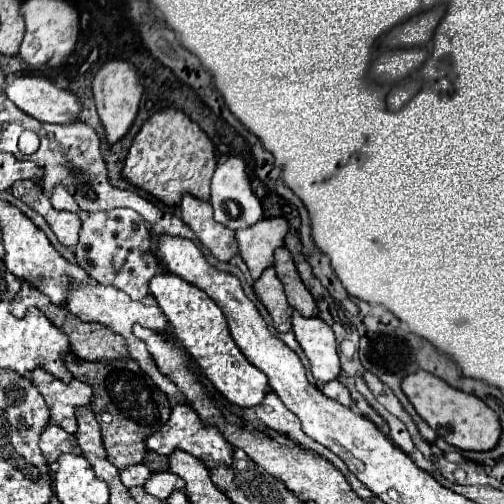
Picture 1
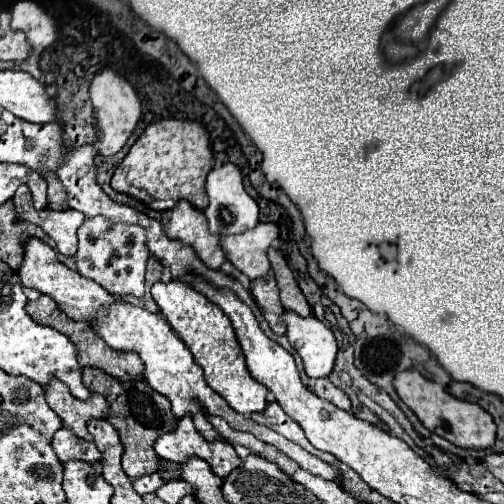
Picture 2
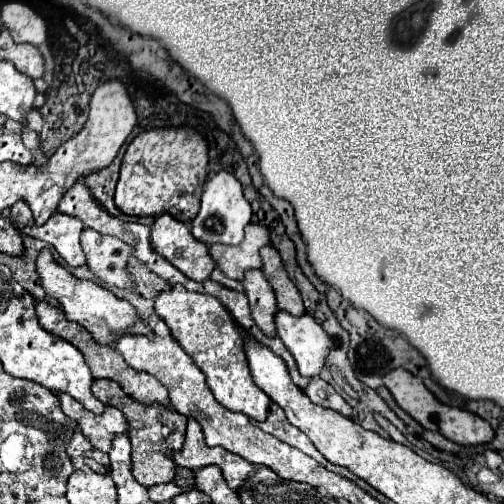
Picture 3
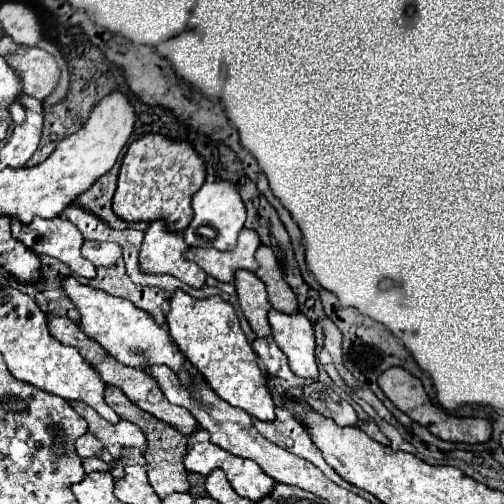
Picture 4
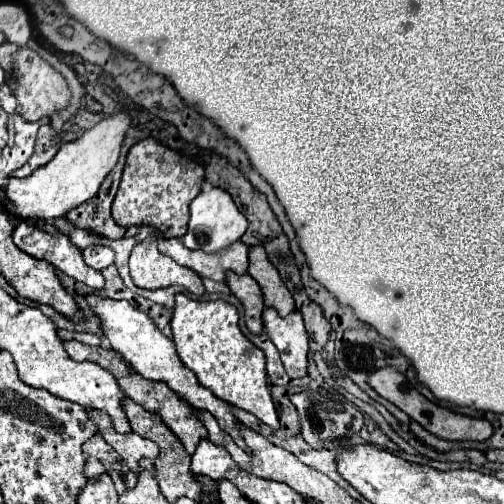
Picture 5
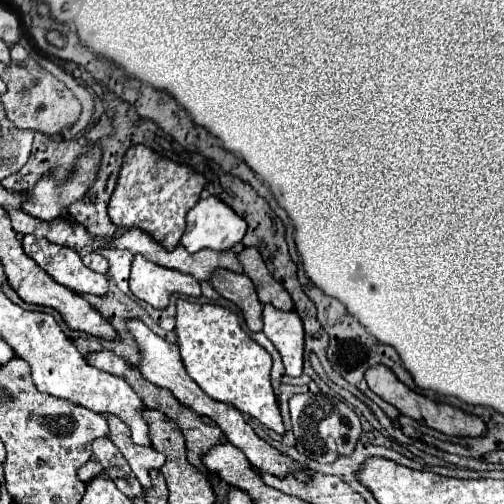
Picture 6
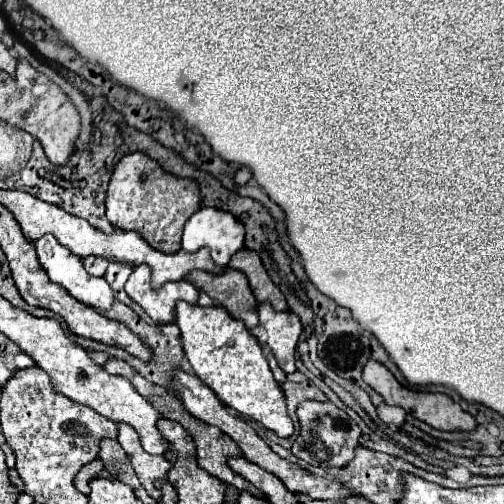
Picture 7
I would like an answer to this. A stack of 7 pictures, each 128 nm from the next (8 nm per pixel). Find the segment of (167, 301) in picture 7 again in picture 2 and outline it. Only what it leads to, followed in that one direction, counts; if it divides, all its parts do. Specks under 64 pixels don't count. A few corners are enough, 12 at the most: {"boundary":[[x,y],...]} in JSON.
{"boundary":[[188,200],[172,208],[168,236],[190,244],[204,264],[226,260],[220,234],[210,234],[204,212]]}

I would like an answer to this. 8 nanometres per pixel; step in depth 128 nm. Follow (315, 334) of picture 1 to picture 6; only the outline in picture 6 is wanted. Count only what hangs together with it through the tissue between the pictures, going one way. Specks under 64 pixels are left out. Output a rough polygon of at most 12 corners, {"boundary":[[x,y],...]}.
{"boundary":[[264,304],[262,332],[286,374],[300,376],[304,328],[294,310]]}

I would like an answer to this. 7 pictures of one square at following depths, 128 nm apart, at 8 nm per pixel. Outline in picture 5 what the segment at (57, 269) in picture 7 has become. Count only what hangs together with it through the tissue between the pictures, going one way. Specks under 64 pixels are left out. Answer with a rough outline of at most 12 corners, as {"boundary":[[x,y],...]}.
{"boundary":[[30,220],[14,228],[14,244],[34,258],[100,290],[102,274],[86,266],[64,232]]}

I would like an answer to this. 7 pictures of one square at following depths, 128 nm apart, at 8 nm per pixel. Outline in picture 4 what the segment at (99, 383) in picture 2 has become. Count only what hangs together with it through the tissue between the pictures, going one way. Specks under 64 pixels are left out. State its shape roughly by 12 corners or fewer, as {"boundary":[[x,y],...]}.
{"boundary":[[106,386],[104,400],[146,436],[146,474],[164,498],[188,492],[186,436]]}

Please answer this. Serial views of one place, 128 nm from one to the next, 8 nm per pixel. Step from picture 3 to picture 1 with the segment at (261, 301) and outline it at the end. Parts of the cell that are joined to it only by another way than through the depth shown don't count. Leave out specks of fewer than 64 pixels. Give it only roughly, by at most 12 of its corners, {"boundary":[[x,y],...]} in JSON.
{"boundary":[[274,268],[254,282],[278,332],[290,330],[290,308]]}

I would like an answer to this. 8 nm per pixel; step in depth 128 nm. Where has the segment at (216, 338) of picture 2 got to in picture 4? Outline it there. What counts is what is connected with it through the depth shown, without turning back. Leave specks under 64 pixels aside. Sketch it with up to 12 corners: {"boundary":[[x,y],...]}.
{"boundary":[[170,298],[170,336],[230,406],[274,420],[234,308]]}

